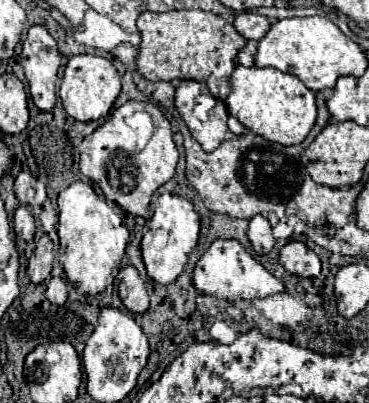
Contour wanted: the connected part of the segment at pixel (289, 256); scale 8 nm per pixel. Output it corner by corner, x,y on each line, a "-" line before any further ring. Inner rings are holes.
289,241
279,255
283,267
299,277
319,277
321,275
321,261
313,249
309,249
301,241

